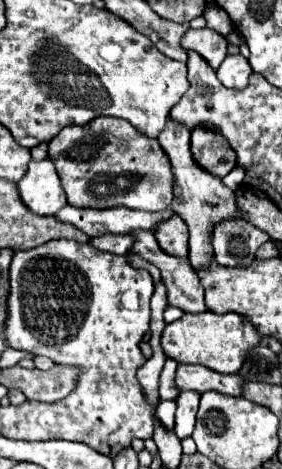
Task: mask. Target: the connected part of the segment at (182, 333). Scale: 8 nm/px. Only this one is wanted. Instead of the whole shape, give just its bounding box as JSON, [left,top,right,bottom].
[161,314,261,374]

